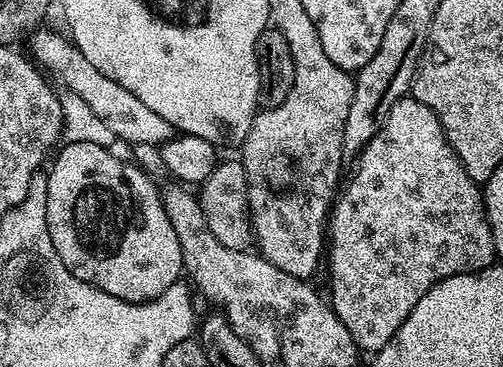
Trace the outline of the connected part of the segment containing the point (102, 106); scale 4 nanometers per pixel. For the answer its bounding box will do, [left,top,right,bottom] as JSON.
[30,28,174,147]

